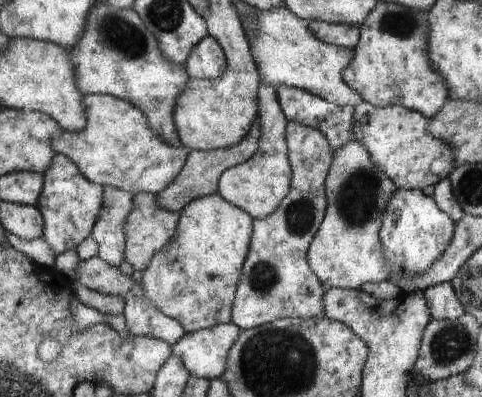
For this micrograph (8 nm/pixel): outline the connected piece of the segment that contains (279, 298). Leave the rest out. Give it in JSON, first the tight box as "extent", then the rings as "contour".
{"extent":[231,121,335,329],"contour":[[[288,121],[287,144],[288,160],[292,168],[292,187],[276,213],[257,220],[257,230],[252,230],[253,254],[249,254],[249,266],[245,266],[245,278],[240,279],[241,286],[236,287],[235,304],[232,306],[231,322],[240,329],[266,325],[286,317],[302,320],[325,318],[324,298],[327,291],[311,271],[306,255],[326,214],[324,181],[335,152],[325,134],[316,127],[309,127],[296,121]]]}

